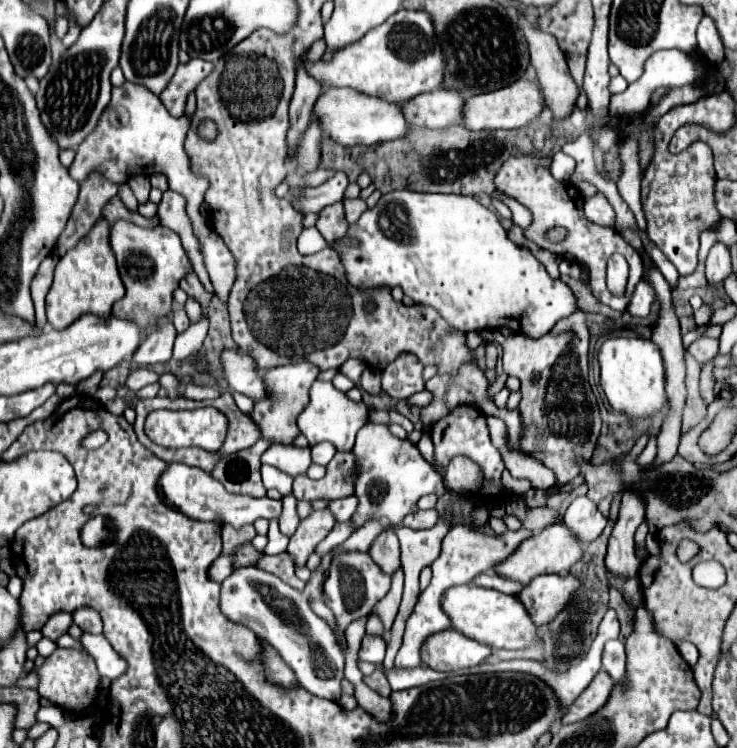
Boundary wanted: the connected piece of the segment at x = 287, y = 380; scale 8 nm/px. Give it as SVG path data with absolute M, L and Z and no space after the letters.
M305 360L297 364L275 366L263 372L263 384L265 384L267 394L263 400L257 400L253 410L249 412L249 418L259 426L262 437L282 444L290 444L294 440L292 445L298 447L309 445L305 436L297 428L297 416L305 410L305 404L309 404L309 388L313 380L317 378L317 374L319 374L319 368Z

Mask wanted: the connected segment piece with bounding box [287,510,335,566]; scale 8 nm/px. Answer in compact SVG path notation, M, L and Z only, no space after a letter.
M313 510L305 520L301 520L287 548L287 552L293 554L297 566L305 566L309 554L331 532L333 526L335 526L335 518L327 510Z

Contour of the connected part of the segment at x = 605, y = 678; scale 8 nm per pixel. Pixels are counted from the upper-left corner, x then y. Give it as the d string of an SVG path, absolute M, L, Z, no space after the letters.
M599 670L599 674L593 678L593 682L567 708L565 716L561 718L561 724L573 724L573 722L579 722L579 720L591 716L593 712L597 712L607 702L611 688L613 688L613 680L609 680L609 674L605 670Z

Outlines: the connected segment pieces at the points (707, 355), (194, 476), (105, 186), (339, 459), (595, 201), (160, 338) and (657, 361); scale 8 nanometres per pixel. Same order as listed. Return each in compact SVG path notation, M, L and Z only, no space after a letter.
M701 338L701 340L693 342L687 352L689 352L699 364L705 364L705 362L709 362L709 360L717 354L717 348L719 348L719 340L715 340L715 338Z
M169 464L165 474L159 480L159 486L165 494L165 498L183 514L187 514L193 520L217 520L229 522L233 528L241 528L245 524L253 524L257 518L277 518L281 514L281 500L271 500L267 496L253 498L253 496L241 496L231 494L225 490L225 486L215 480L211 474L203 472L201 468L193 468L187 464Z
M93 174L91 178L81 182L79 200L71 212L71 218L61 232L57 240L57 254L63 256L67 250L71 250L87 232L93 228L93 224L101 218L103 206L117 194L117 184L105 180L99 174Z
M336 452L327 464L327 474L321 480L311 480L299 474L293 482L293 494L299 500L336 500L355 492L357 464L353 452Z
M603 194L585 200L585 216L599 226L613 226L615 220L615 212Z
M169 320L169 324L161 324L161 328L157 328L157 332L153 332L153 336L147 336L141 342L141 348L137 348L137 352L135 352L135 362L139 362L139 364L167 362L173 352L175 336L177 336L177 330L171 320Z
M607 336L599 348L601 386L613 410L625 412L633 418L647 418L655 410L667 408L665 396L665 370L659 348L651 340Z

